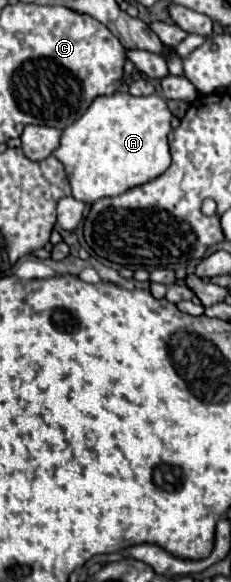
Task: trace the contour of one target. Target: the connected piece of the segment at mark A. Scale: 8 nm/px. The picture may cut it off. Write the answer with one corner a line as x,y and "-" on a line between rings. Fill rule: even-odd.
117,92
113,96
95,98
89,110
63,130
61,144
53,152
53,156
59,158
61,164
65,166
69,184
73,188
73,198
85,204
93,204
99,198
119,196
129,188
141,186
161,176
171,164
171,154
167,144
167,136
171,132
171,118
173,114
169,112
167,102
159,94
137,98
137,96
131,96
129,92

